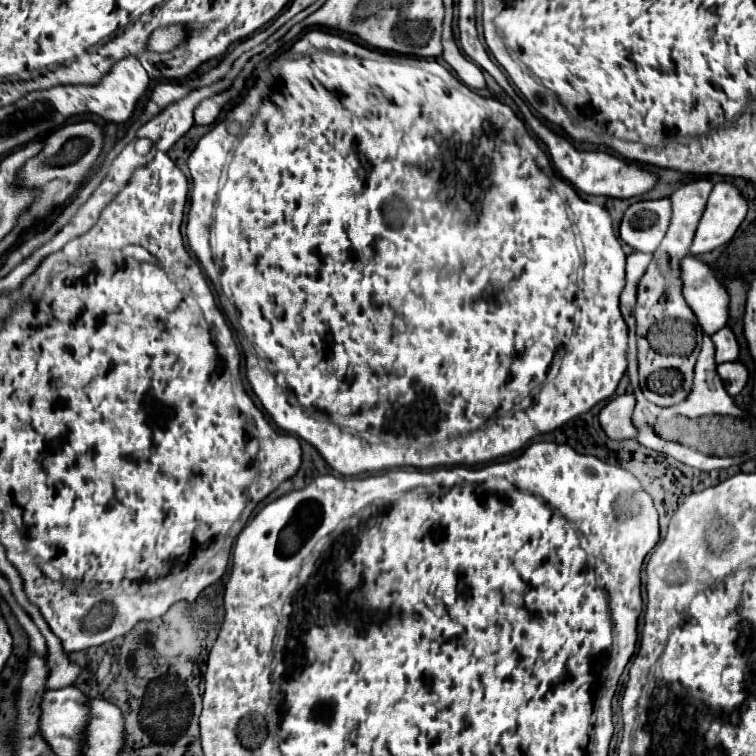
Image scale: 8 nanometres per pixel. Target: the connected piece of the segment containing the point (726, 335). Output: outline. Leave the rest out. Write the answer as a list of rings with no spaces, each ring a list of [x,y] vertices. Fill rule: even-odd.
[[[729,327],[719,329],[715,335],[711,335],[715,343],[715,363],[725,363],[725,361],[737,361],[739,355],[739,343]]]

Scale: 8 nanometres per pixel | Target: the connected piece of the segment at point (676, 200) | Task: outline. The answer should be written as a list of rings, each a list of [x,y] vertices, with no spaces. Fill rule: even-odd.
[[[697,179],[673,191],[673,195],[669,197],[671,209],[673,209],[671,223],[669,223],[667,235],[659,245],[659,251],[669,251],[675,259],[687,255],[691,239],[695,235],[695,227],[707,205],[707,197],[711,189],[713,189],[713,183],[705,179]]]

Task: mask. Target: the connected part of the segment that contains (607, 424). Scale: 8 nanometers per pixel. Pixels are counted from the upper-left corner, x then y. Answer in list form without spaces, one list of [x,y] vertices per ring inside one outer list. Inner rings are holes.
[[[631,393],[611,399],[599,413],[601,429],[609,439],[633,439],[637,435],[631,423],[631,411],[635,405],[635,397]]]

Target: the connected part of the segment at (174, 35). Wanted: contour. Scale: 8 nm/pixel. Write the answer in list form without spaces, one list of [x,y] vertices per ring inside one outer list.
[[[177,25],[161,27],[161,29],[155,29],[155,31],[153,31],[153,35],[151,35],[151,39],[149,39],[149,49],[157,51],[157,53],[171,51],[171,49],[175,49],[183,39],[185,39],[185,29],[183,29],[183,27],[177,27]]]

